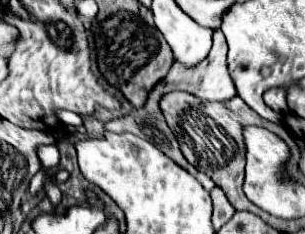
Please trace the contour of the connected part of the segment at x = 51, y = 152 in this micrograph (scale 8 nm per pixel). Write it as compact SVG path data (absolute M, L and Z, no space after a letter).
M42 145L42 147L38 147L38 159L44 167L56 167L60 155L54 145Z

